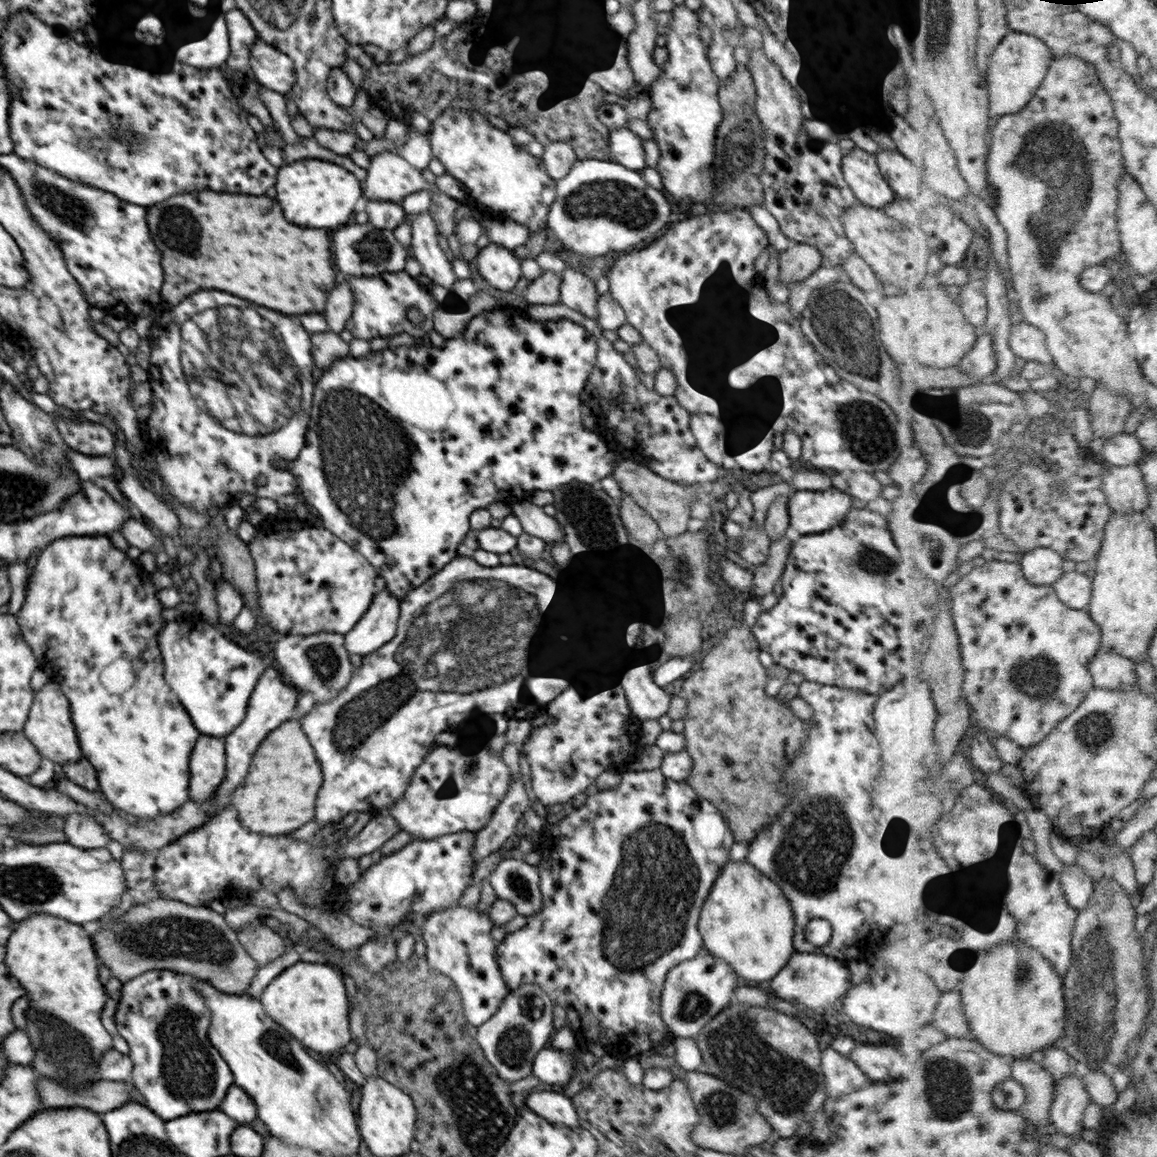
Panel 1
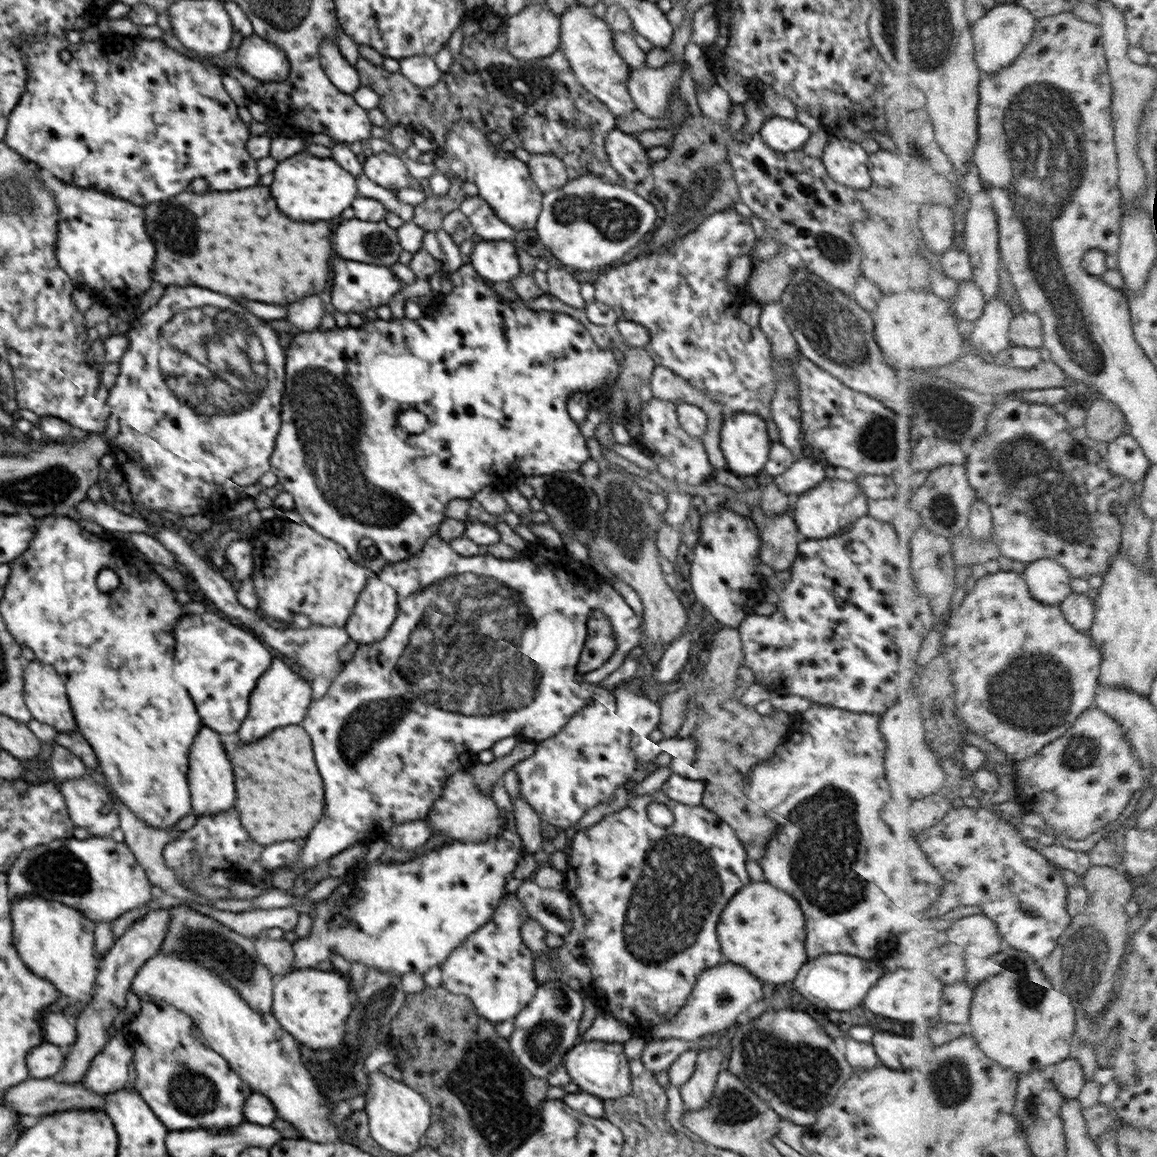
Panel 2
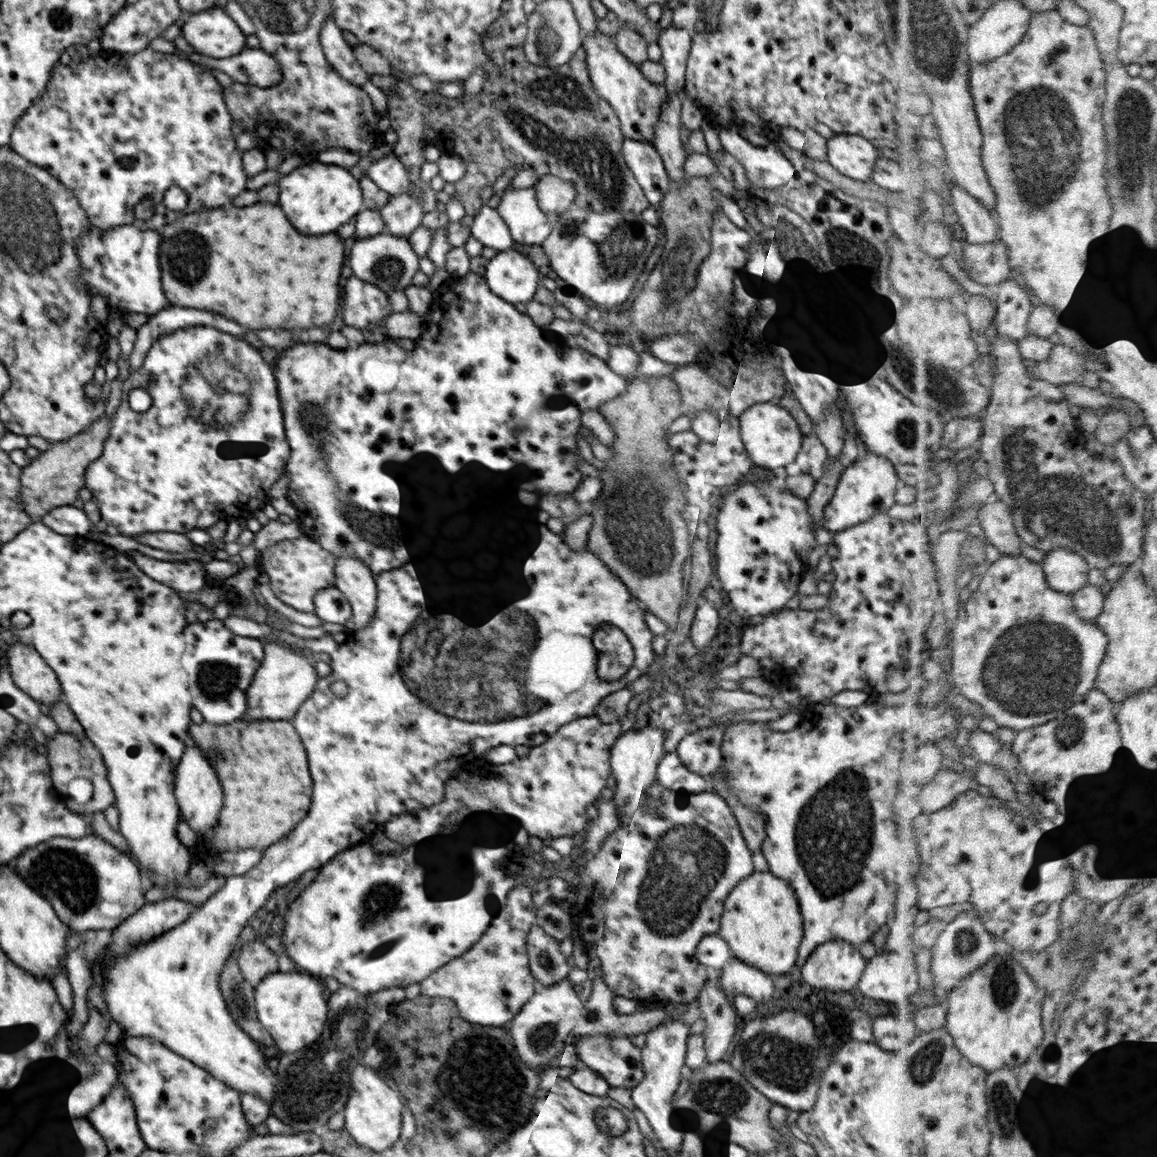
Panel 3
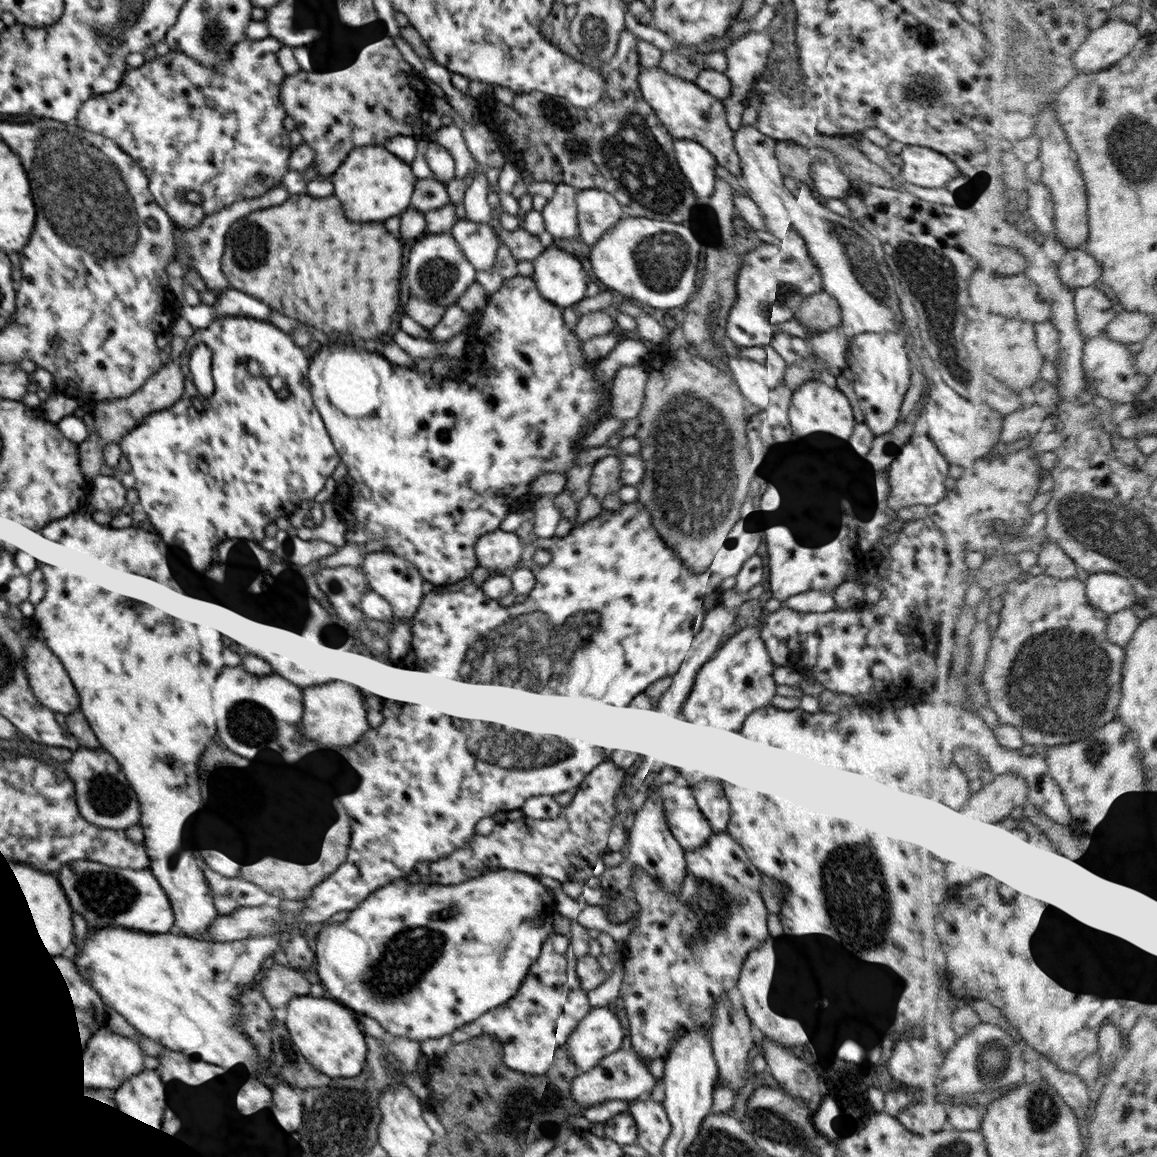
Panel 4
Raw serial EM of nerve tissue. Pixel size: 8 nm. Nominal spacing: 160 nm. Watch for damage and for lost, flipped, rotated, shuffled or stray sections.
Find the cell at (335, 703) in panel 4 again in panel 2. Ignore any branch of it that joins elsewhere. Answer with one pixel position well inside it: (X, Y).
(281, 698)

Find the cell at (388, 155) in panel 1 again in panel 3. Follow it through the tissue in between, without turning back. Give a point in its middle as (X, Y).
(391, 174)

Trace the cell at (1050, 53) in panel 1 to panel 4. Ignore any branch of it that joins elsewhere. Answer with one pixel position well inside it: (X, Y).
(1113, 43)

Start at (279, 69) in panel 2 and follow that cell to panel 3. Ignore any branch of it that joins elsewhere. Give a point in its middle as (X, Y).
(254, 67)

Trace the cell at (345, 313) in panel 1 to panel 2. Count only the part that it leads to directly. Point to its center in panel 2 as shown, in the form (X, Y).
(306, 314)

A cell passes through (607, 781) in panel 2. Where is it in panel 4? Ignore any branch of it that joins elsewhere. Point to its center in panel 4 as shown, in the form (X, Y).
(570, 849)

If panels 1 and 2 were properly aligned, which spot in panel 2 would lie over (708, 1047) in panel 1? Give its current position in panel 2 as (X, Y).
(734, 1039)

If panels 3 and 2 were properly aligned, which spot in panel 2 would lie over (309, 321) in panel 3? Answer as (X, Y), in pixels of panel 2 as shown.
(307, 299)

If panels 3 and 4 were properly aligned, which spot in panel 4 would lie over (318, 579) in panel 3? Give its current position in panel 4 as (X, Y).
(362, 600)

